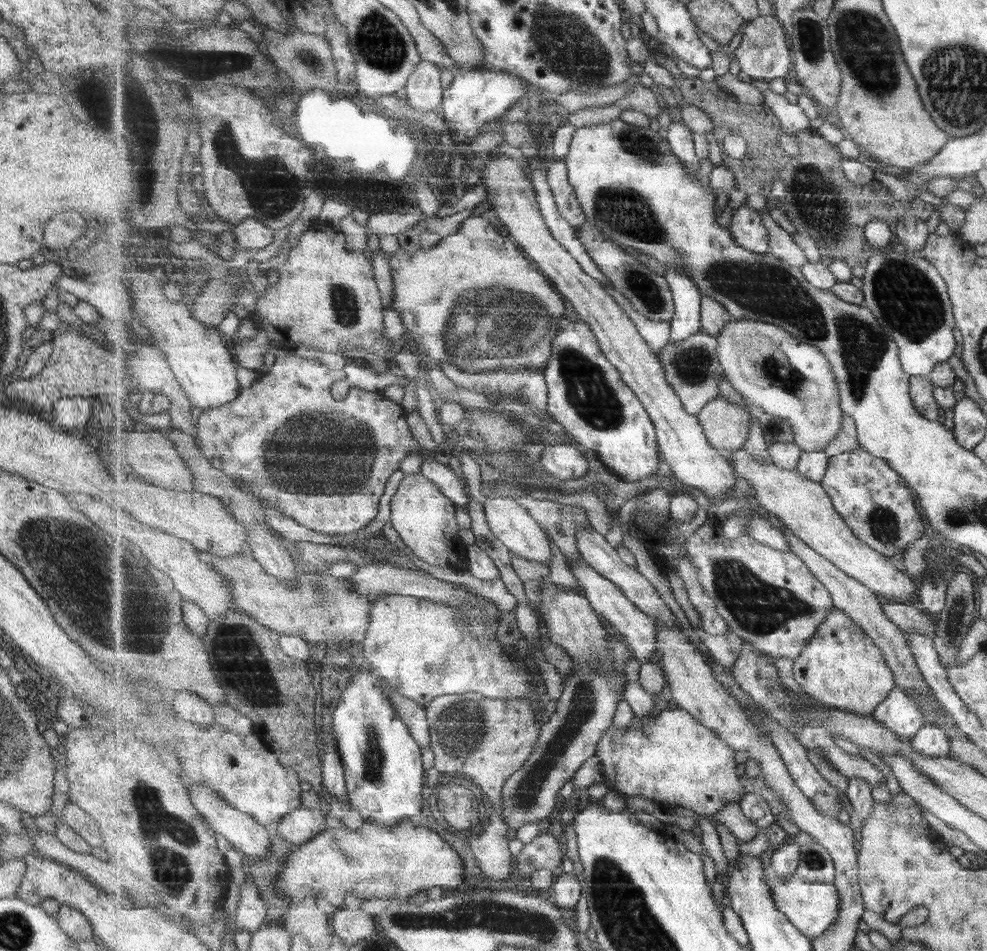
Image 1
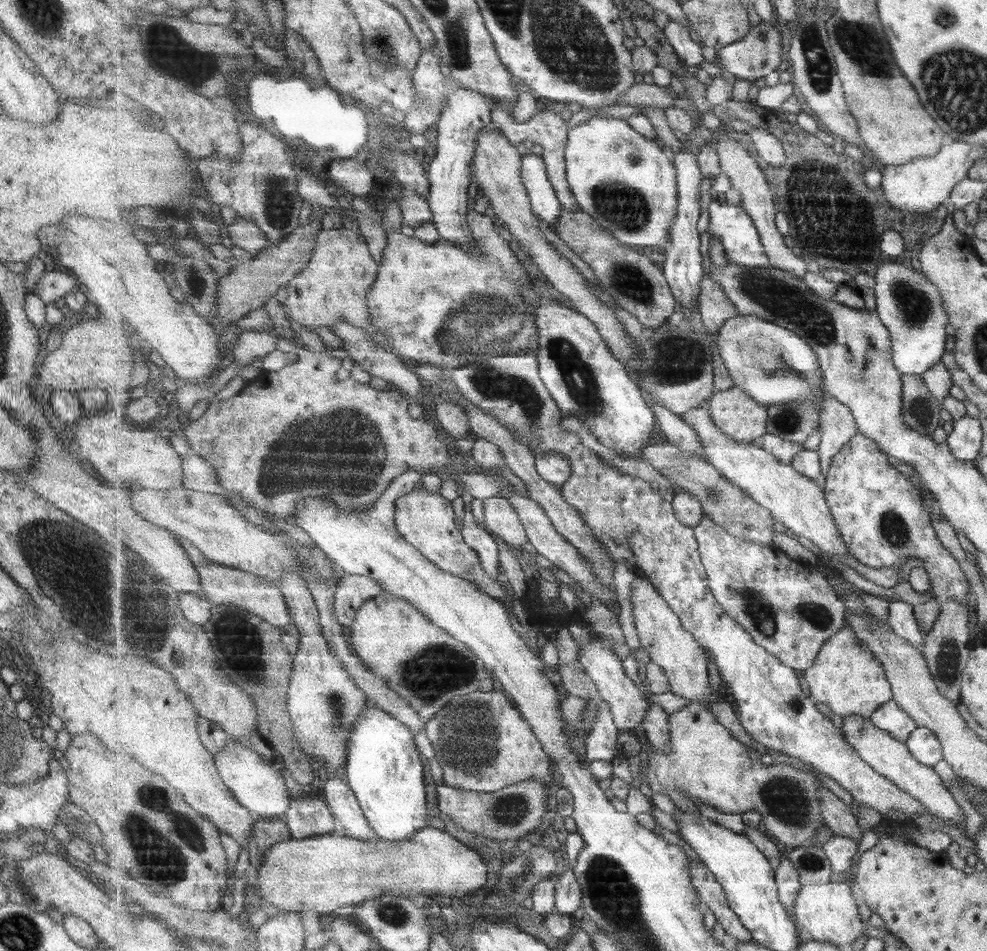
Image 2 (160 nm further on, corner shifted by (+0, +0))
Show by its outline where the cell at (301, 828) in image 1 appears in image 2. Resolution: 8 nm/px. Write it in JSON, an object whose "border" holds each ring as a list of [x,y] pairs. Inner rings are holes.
{"border":[[[317,790],[294,798],[285,822],[292,839],[331,835],[335,830],[335,818]]]}

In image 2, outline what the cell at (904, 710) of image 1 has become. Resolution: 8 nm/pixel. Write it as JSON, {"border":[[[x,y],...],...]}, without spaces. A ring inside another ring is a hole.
{"border":[[[891,699],[882,704],[873,714],[872,721],[875,726],[885,729],[893,738],[905,742],[909,733],[917,726],[903,709]]]}

